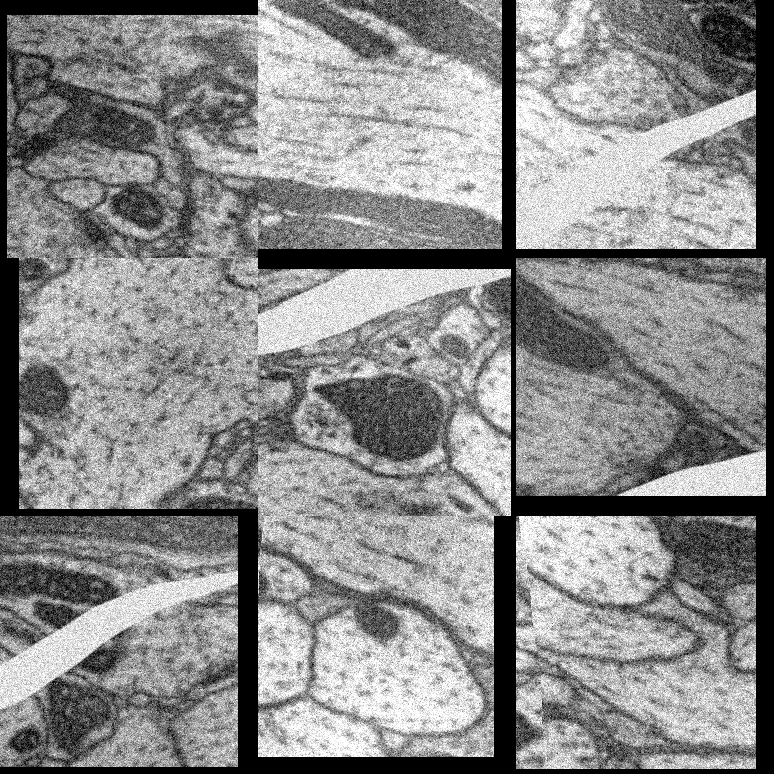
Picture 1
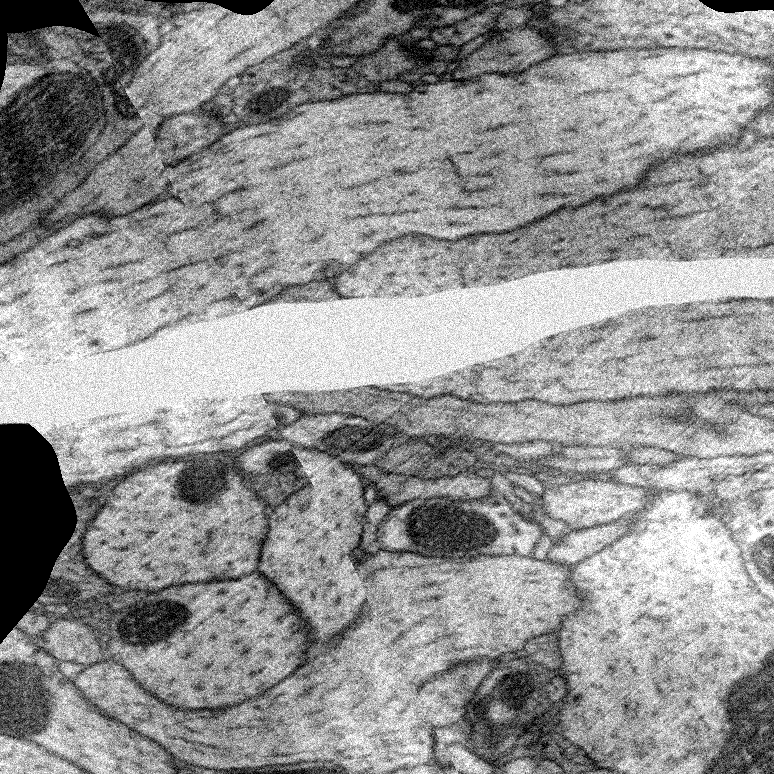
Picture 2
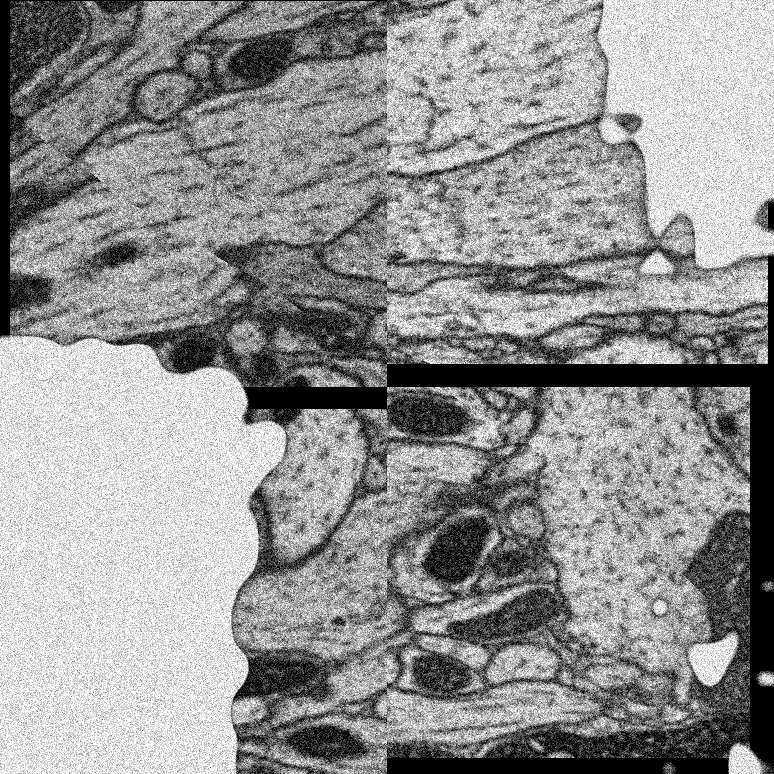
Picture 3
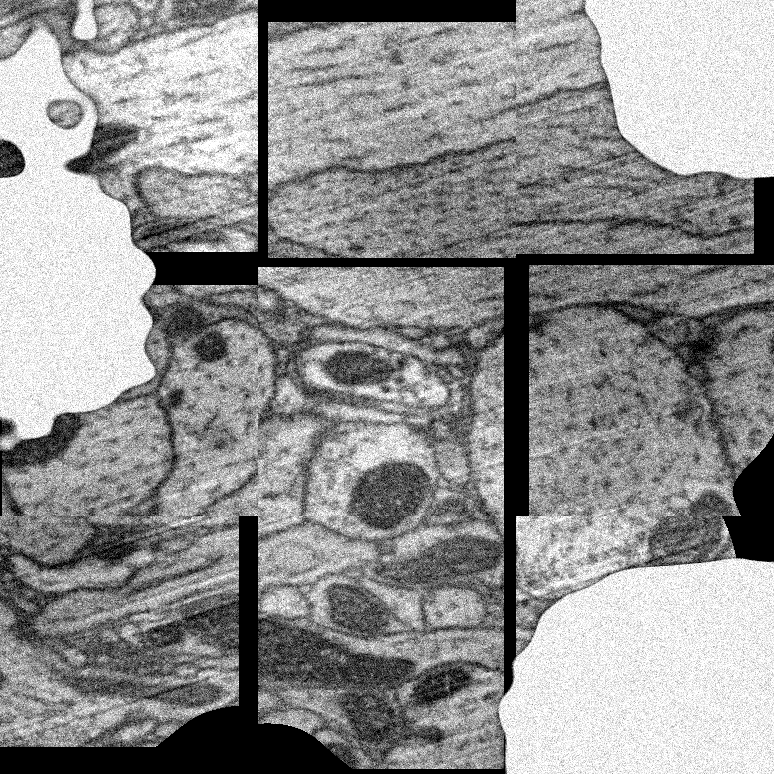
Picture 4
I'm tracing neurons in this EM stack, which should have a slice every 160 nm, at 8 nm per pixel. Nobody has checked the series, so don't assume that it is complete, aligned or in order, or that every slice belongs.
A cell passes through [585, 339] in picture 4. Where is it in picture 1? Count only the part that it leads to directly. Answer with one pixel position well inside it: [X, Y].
[155, 344]

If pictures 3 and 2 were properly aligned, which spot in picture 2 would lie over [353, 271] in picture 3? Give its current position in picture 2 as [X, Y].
[366, 392]

